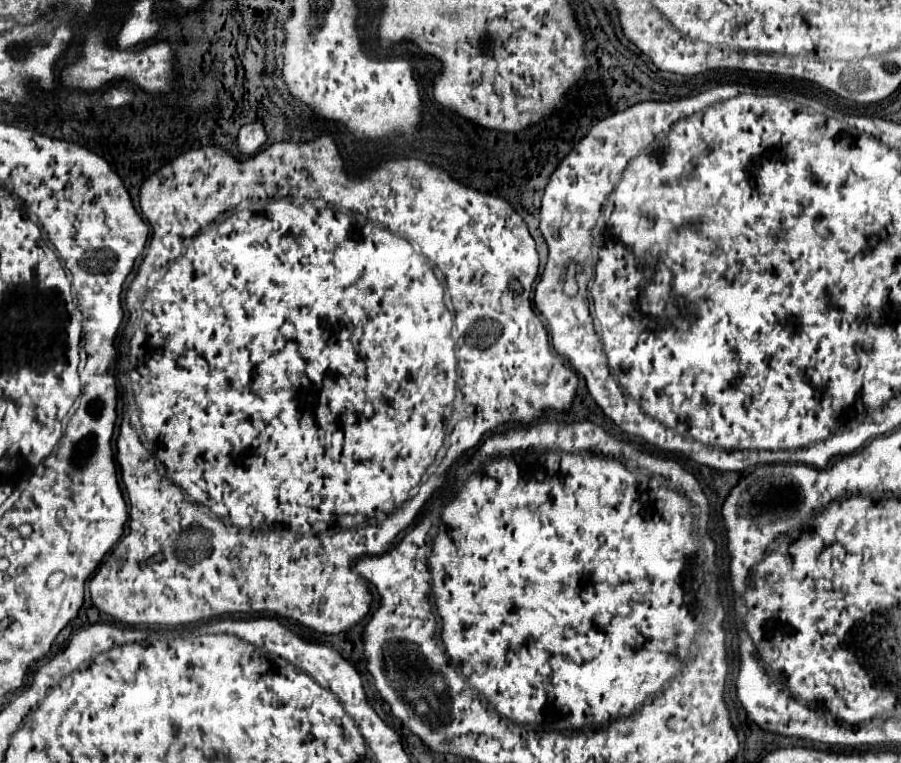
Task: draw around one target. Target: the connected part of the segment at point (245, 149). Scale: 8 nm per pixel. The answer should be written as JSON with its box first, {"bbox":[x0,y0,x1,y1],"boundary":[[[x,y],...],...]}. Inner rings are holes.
{"bbox":[238,121,266,155],"boundary":[[[260,121],[244,125],[238,133],[238,149],[244,155],[258,153],[260,147],[264,145],[264,141],[266,141],[266,131],[264,131],[264,125]]]}

